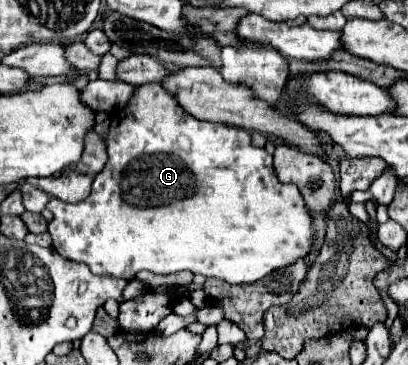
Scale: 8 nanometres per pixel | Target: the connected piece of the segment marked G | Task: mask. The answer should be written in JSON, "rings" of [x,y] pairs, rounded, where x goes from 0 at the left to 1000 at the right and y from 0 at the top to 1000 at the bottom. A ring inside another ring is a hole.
{"rings":[[[360,227],[336,244],[336,260],[311,282],[306,299],[297,299],[287,315],[272,310],[272,359],[262,375],[262,425],[267,441],[257,463],[233,485],[223,534],[199,556],[150,556],[145,545],[125,545],[115,556],[115,573],[130,584],[130,605],[120,611],[120,638],[130,649],[130,682],[174,715],[203,715],[218,726],[218,737],[233,753],[272,753],[272,759],[301,759],[326,764],[336,742],[360,737],[375,748],[429,748],[463,737],[468,748],[493,748],[498,759],[527,759],[556,775],[625,775],[659,753],[679,732],[713,726],[723,710],[748,704],[762,682],[762,589],[748,573],[748,556],[733,534],[733,518],[708,501],[689,501],[679,490],[679,474],[664,452],[664,425],[650,408],[620,403],[610,364],[591,348],[561,348],[551,337],[517,337],[517,332],[488,332],[468,321],[458,304],[449,304],[434,282],[434,271],[409,255],[390,227]]]}

